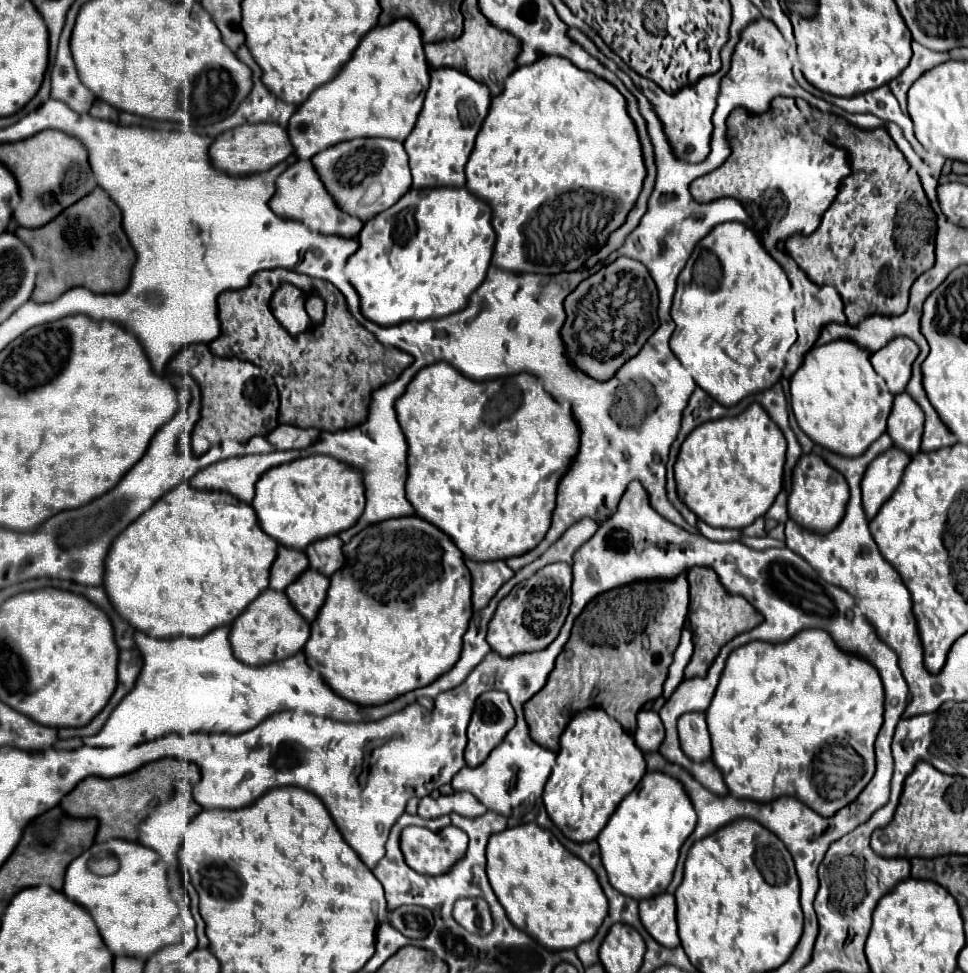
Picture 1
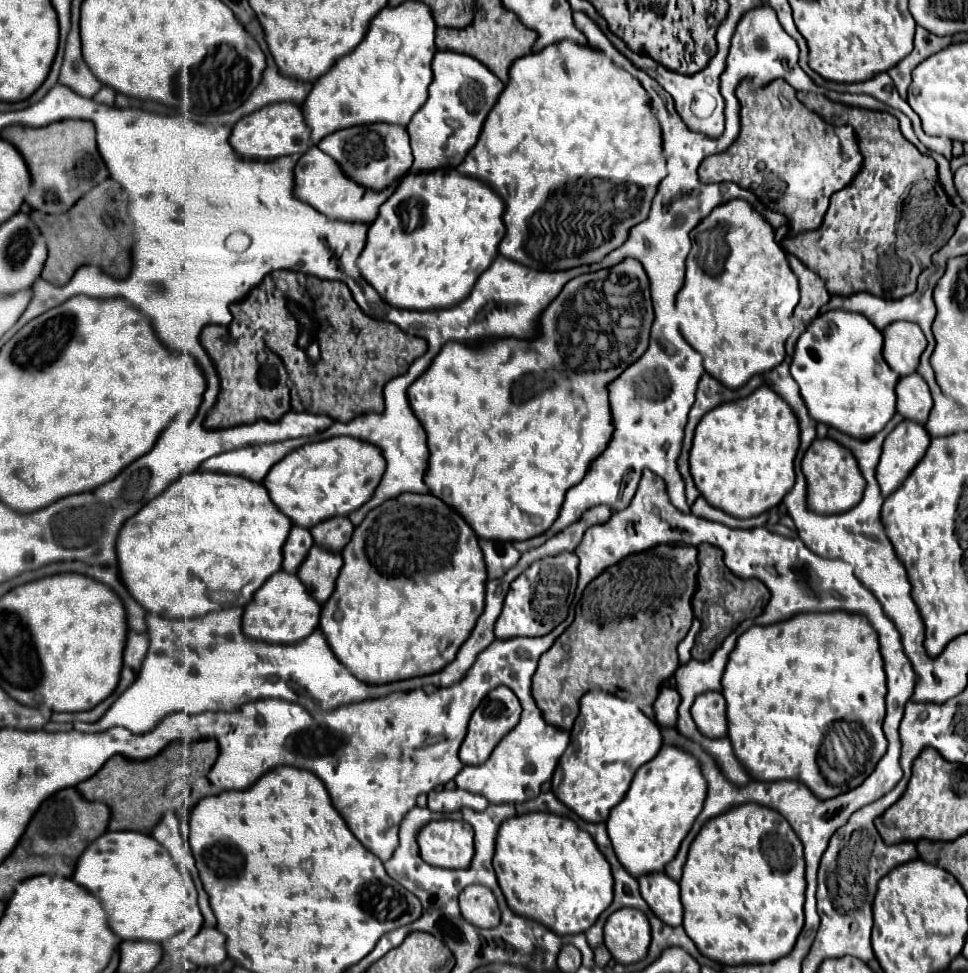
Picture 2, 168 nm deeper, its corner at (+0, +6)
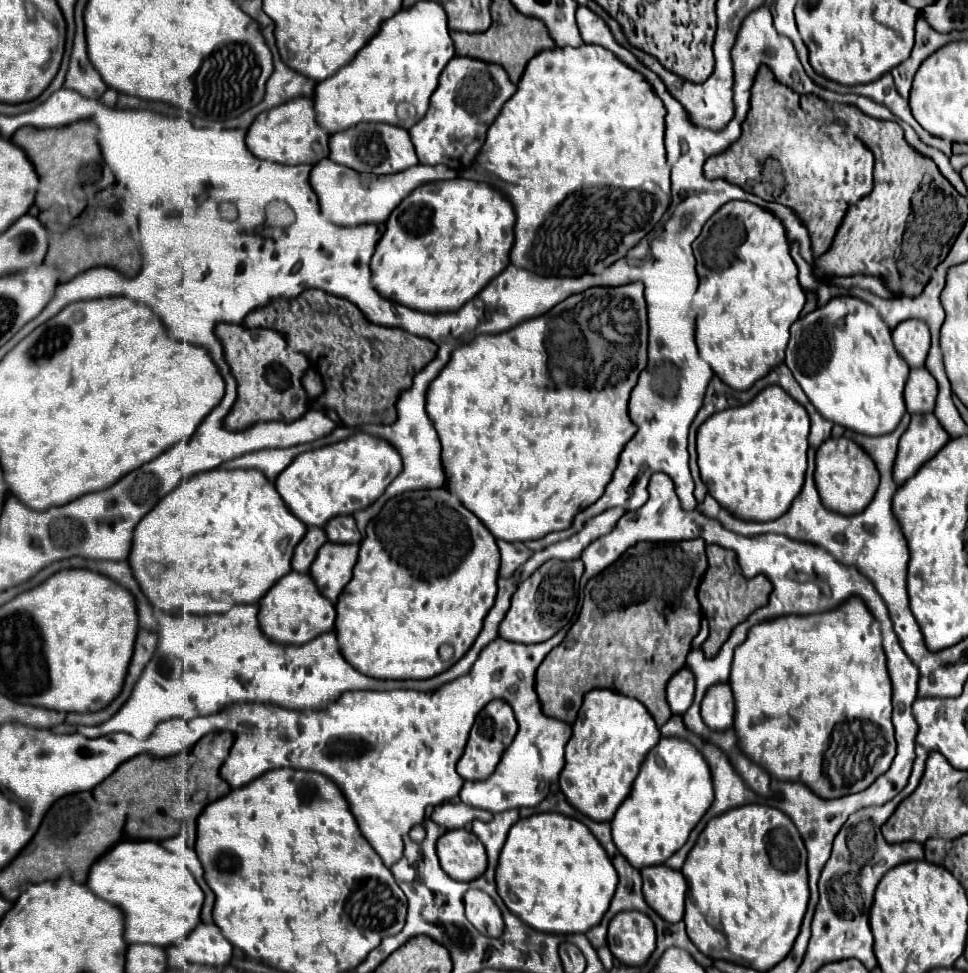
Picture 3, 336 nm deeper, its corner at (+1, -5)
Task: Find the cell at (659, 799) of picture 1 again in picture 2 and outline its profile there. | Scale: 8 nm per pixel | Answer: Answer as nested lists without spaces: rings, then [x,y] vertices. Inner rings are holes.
[[[663,745],[657,757],[639,767],[627,795],[611,809],[607,819],[607,833],[623,867],[633,877],[663,871],[701,813],[705,797],[707,781],[701,773],[699,759],[681,747]]]

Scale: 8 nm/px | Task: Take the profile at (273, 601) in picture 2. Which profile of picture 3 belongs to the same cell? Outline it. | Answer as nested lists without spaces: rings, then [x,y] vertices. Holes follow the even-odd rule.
[[[298,572],[282,576],[282,580],[278,580],[278,584],[270,588],[270,592],[266,592],[266,596],[260,600],[258,606],[260,606],[258,612],[260,630],[268,636],[270,642],[276,644],[306,644],[316,636],[330,632],[336,620],[336,610],[332,602],[318,592],[308,574]]]

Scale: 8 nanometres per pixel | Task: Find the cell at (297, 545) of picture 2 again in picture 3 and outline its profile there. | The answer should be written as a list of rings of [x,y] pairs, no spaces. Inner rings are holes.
[[[308,528],[304,538],[298,542],[294,556],[292,556],[292,570],[308,572],[318,548],[326,542],[326,534],[322,528]]]

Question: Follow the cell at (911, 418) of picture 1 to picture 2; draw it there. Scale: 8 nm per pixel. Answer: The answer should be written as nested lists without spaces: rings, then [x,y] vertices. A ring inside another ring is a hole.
[[[911,373],[897,383],[897,411],[911,421],[925,423],[933,407],[927,381],[919,373]]]

